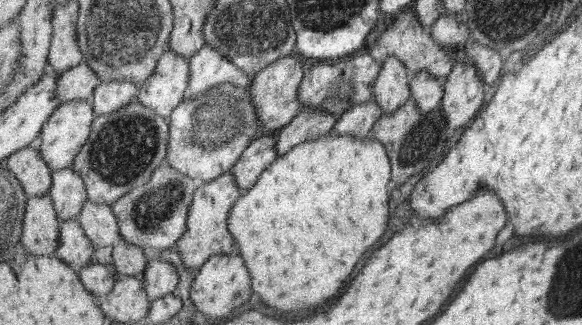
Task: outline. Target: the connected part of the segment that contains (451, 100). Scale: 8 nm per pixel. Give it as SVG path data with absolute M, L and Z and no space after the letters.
M464 60L455 63L444 85L444 117L454 131L465 129L482 109L487 85L478 69Z

